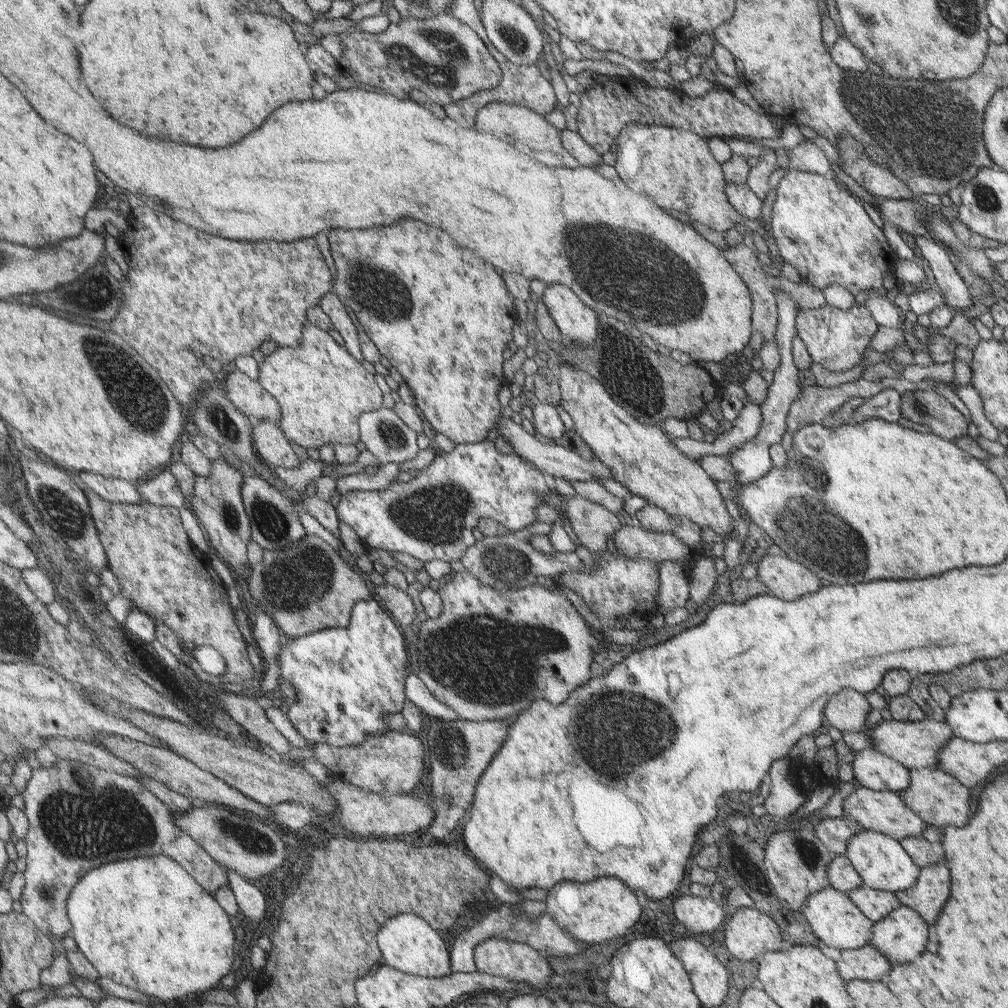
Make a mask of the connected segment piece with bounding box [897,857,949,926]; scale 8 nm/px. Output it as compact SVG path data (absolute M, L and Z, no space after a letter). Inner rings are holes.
M941 857L935 864L923 866L914 887L897 894L900 905L915 909L928 926L935 923L949 898L949 870L945 864L945 858Z

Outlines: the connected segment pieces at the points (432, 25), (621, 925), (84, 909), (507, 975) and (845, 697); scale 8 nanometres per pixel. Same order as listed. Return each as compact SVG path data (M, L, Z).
M443 12L423 20L400 19L380 34L348 31L344 35L343 59L339 62L351 89L373 86L399 96L399 80L403 80L407 88L423 92L443 107L498 87L502 79L498 65L469 26Z
M599 878L585 884L555 884L555 888L547 892L544 902L544 913L557 926L565 928L575 940L587 946L623 936L641 916L641 906L637 904L635 894L617 878Z
M167 856L121 860L93 868L73 888L67 910L78 950L95 964L101 977L107 976L163 1002L217 989L233 970L235 930L229 914L179 862Z
M490 937L472 949L471 965L476 971L498 978L505 978L509 982L528 983L533 989L547 990L547 980L551 979L551 968L545 962L546 958L541 956L533 948L524 943L501 939L500 937Z
M843 688L831 704L827 704L827 712L823 712L825 720L842 732L861 732L865 726L865 716L869 712L865 696Z

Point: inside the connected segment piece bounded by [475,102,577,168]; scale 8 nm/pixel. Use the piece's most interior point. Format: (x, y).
(527, 130)

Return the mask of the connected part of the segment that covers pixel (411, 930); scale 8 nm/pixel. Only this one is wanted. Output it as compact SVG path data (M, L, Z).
M399 914L391 918L391 922L379 932L379 944L383 948L385 964L400 972L417 977L443 977L451 974L450 952L447 952L437 930L431 930L415 914Z

